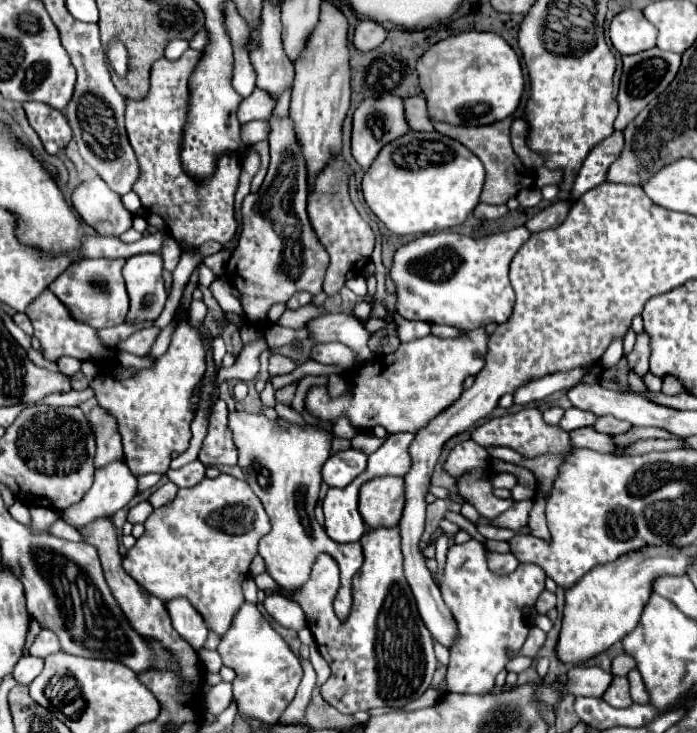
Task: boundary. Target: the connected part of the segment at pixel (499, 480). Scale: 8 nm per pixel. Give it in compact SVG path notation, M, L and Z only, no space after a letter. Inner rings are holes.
M495 474L491 478L491 484L493 484L493 488L507 488L507 490L511 490L517 484L517 480L515 480L513 474Z

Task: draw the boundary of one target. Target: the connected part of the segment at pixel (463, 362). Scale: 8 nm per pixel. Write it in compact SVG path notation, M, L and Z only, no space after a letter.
M475 328L459 338L439 338L429 334L425 338L399 344L397 352L377 356L373 364L361 366L355 374L351 374L353 392L349 396L331 400L325 386L313 386L307 392L305 408L325 422L333 422L337 416L347 414L351 424L361 432L367 432L377 424L381 424L389 434L417 432L461 396L465 378L483 370L487 340L487 330Z

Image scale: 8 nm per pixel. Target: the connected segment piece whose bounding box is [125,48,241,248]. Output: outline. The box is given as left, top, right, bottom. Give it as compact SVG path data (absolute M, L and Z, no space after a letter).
M187 48L181 58L159 58L151 68L151 86L145 98L125 98L125 126L129 142L139 162L139 180L133 184L133 192L139 196L145 210L161 216L167 224L167 232L179 246L199 248L201 244L215 240L225 246L237 226L233 218L233 196L241 174L241 156L237 152L225 152L217 164L213 178L205 182L191 180L179 160L181 130L187 116L187 80L201 54Z

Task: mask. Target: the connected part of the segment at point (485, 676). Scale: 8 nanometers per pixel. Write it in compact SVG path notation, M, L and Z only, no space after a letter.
M471 538L463 544L453 544L447 552L447 566L445 576L441 582L441 594L451 610L457 632L455 644L451 644L451 660L447 666L447 690L449 692L469 692L469 694L487 694L495 686L495 676L505 670L509 658L509 652L519 652L527 640L529 634L529 622L525 618L525 608L531 608L539 594L545 590L545 572L537 564L519 564L515 572L507 576L499 576L489 570L487 566L487 550L481 542Z

